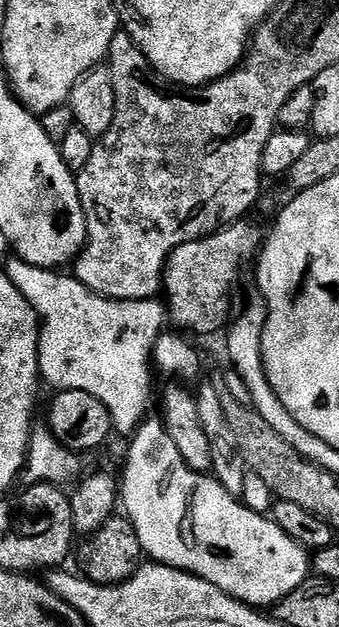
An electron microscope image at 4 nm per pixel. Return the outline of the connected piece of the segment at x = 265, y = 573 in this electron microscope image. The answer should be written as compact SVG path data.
M147 418L141 423L136 434L131 436L129 443L132 444L128 447L128 464L124 467L124 483L122 479L122 507L124 505L125 509L128 510L125 511L126 518L132 522L138 533L138 541L142 545L145 556L151 562L164 563L167 567L202 577L202 581L210 581L210 585L222 589L222 593L226 593L230 597L248 604L249 607L257 609L271 608L280 603L282 597L294 593L294 589L298 589L298 585L302 585L310 578L310 555L306 548L298 545L298 541L294 541L286 533L282 533L282 529L277 525L275 518L269 517L267 514L252 512L237 496L226 493L226 489L222 489L222 485L211 474L190 469L186 465L186 461L182 461L182 453L178 453L174 441L170 441L170 433L166 433L163 422L159 418L152 418Z

